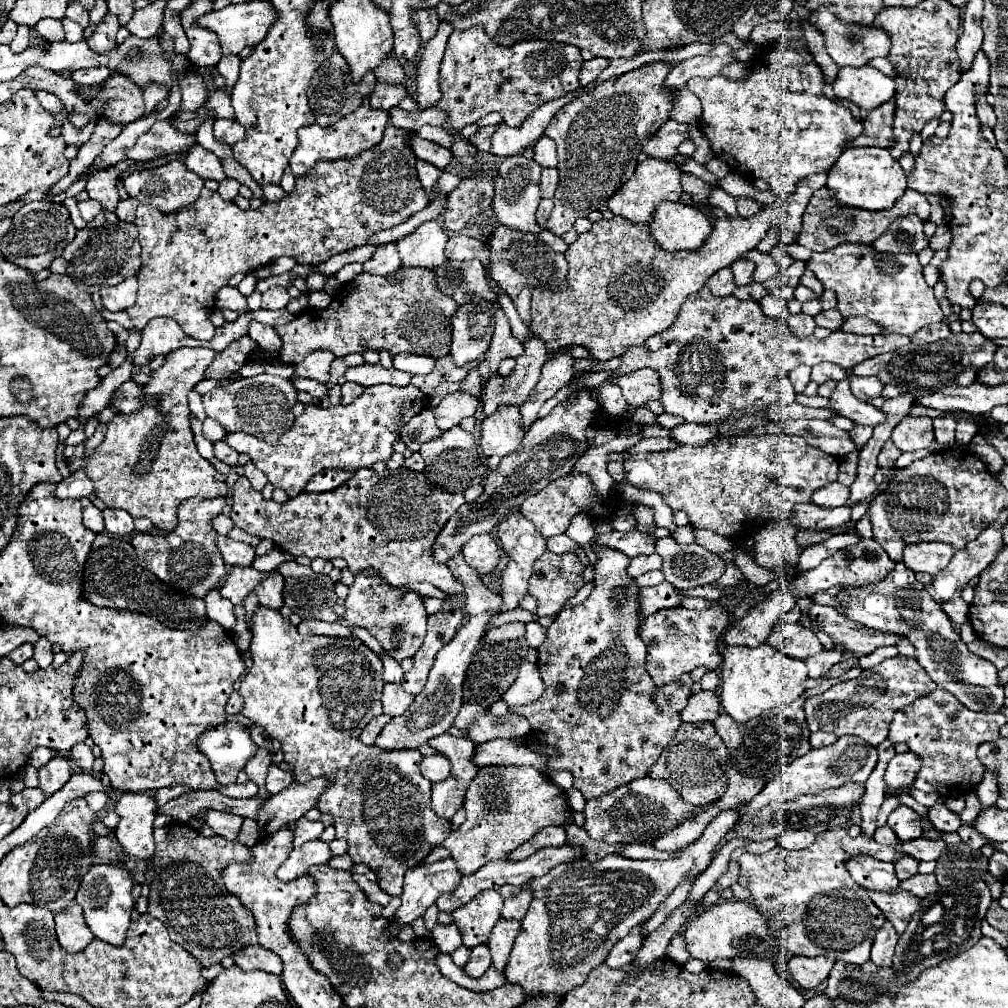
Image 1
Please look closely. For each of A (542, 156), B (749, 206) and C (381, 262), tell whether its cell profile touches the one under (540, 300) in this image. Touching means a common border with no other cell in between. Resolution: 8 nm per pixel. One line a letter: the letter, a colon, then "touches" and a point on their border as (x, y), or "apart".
A: apart
B: touches (750, 217)
C: apart

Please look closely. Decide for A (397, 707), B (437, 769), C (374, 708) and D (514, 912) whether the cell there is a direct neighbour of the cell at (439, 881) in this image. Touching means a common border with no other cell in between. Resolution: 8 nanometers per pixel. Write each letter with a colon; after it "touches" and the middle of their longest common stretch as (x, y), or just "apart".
A: apart
B: apart
C: touches (404, 875)
D: apart

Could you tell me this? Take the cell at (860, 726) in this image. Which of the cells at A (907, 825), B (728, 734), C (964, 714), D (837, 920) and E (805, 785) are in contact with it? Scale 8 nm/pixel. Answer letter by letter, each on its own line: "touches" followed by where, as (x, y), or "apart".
A: apart
B: touches (814, 695)
C: touches (907, 706)
D: apart
E: touches (858, 737)

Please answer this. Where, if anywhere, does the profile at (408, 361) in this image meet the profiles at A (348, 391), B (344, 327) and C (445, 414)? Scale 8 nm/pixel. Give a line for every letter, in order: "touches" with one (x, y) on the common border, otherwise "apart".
A: apart
B: touches (416, 354)
C: apart

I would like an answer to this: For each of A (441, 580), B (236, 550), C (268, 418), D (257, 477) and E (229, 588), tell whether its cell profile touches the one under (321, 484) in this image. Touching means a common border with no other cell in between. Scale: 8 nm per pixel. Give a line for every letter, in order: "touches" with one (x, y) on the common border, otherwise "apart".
A: touches (330, 490)
B: apart
C: apart
D: apart
E: apart

